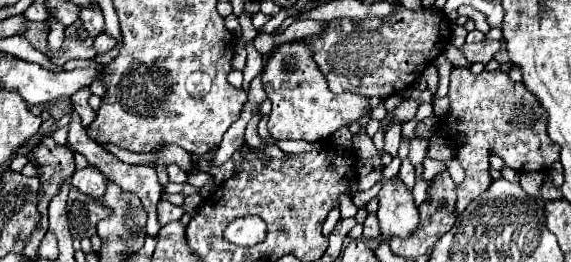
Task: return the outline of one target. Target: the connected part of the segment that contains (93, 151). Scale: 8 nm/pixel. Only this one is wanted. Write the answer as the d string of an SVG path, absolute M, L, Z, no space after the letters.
M72 113L68 143L70 143L70 147L72 147L76 153L82 153L82 155L88 159L88 163L90 163L92 167L98 167L106 177L112 177L112 181L116 181L116 185L120 185L124 191L132 191L132 193L136 193L136 195L144 201L144 207L146 207L146 211L148 211L146 231L148 231L150 237L156 237L158 231L162 229L160 223L158 223L158 211L156 211L156 205L158 205L160 193L162 193L162 185L158 183L158 177L156 177L154 167L146 167L146 165L126 165L126 163L118 161L114 155L106 153L96 141L92 141L92 139L86 135L86 129L80 125L78 113Z

